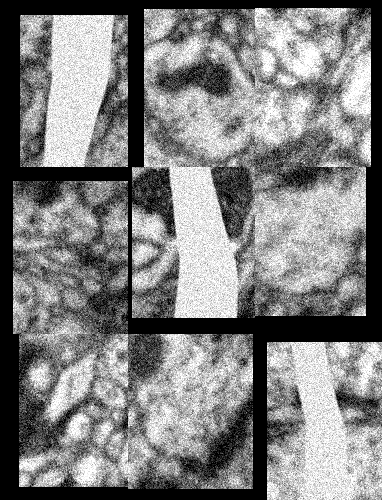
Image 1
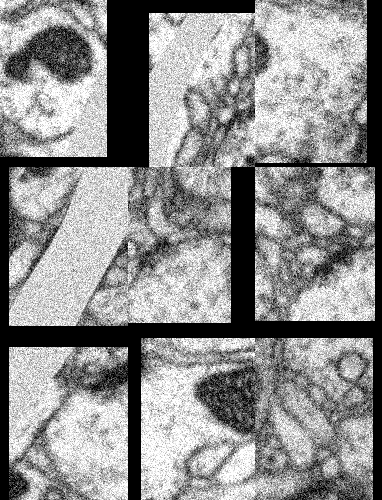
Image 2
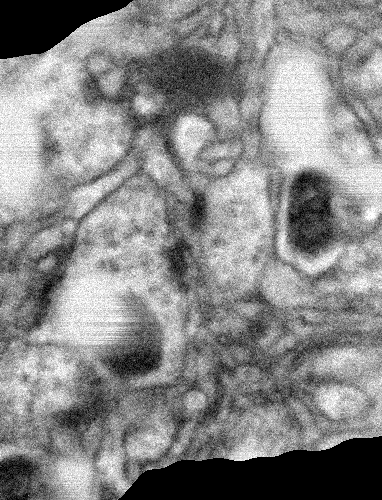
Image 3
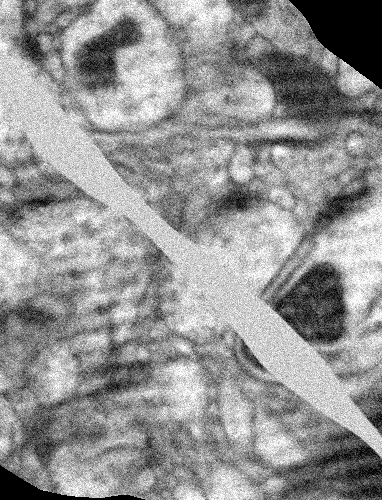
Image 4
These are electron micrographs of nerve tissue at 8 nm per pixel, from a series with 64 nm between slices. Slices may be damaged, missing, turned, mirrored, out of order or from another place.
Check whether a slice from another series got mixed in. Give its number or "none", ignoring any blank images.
none

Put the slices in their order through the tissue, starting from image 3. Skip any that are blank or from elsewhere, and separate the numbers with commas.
3, 1, 4, 2

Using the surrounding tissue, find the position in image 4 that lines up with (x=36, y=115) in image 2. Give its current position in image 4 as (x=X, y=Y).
(x=163, y=81)

